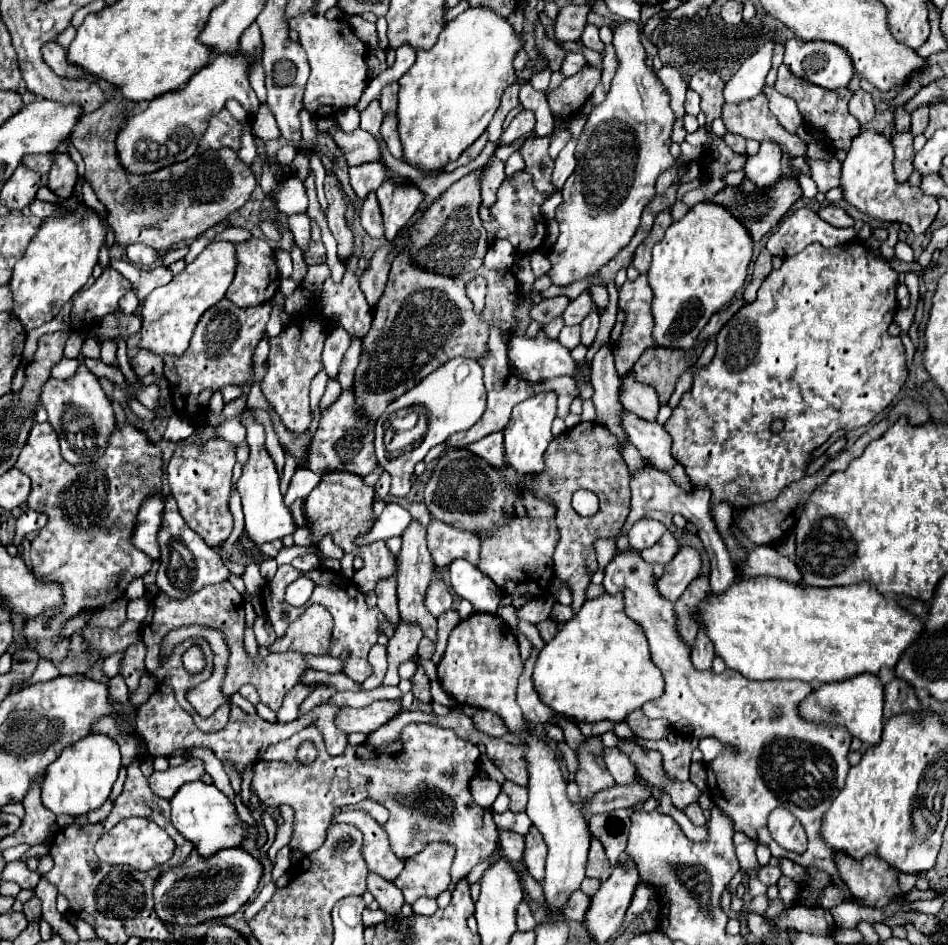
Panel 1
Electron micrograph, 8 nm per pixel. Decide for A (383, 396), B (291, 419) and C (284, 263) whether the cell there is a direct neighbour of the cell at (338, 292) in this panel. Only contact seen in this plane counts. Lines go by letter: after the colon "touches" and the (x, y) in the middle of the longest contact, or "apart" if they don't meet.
A: touches (371, 323)
B: touches (324, 315)
C: apart

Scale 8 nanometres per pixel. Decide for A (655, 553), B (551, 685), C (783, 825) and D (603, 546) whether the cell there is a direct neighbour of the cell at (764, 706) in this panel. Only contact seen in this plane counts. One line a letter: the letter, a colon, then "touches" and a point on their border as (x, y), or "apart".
A: touches (644, 559)
B: touches (647, 643)
C: touches (801, 825)
D: touches (610, 559)

